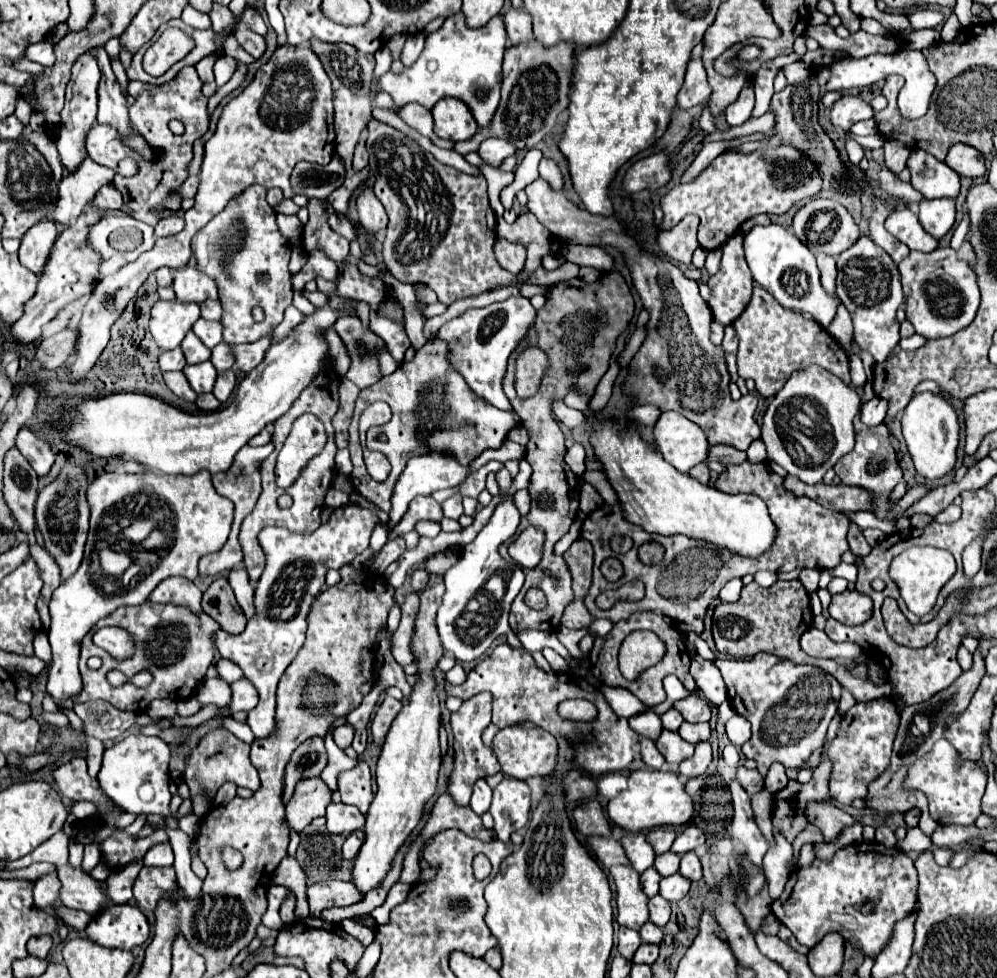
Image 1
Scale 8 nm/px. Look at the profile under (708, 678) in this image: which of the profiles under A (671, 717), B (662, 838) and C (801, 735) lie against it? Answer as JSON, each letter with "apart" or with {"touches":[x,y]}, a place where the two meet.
{"A":"apart","B":"apart","C":{"touches":[722,678]}}

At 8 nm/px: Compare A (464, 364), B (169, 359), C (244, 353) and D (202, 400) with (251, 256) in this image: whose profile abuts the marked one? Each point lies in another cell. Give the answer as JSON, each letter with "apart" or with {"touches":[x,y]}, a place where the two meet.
{"A":"apart","B":"apart","C":{"touches":[251,341]},"D":"apart"}

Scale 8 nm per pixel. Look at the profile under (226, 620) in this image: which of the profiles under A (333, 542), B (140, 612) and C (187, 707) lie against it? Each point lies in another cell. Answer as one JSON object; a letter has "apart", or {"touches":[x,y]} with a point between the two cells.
{"A":{"touches":[237,633]},"B":{"touches":[212,618]},"C":"apart"}

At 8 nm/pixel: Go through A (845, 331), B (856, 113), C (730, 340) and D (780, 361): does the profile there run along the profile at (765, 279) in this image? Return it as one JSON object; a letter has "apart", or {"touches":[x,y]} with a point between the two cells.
{"A":{"touches":[833,317]},"B":"apart","C":"apart","D":{"touches":[788,308]}}

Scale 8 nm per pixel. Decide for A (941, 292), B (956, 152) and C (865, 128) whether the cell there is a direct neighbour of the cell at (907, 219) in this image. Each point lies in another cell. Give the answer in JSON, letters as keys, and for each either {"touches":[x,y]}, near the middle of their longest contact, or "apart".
{"A":{"touches":[924,251]},"B":"apart","C":"apart"}

